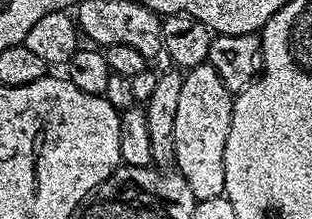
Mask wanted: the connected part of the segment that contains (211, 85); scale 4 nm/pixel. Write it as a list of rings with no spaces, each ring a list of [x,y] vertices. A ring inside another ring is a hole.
[[[204,62],[199,67],[189,68],[183,74],[183,87],[180,88],[180,102],[176,109],[176,161],[174,167],[177,174],[188,181],[188,189],[192,189],[195,200],[220,199],[225,196],[224,185],[224,149],[228,145],[228,129],[232,125],[232,109],[234,101],[232,92],[226,88],[224,81],[212,69],[209,63]]]

